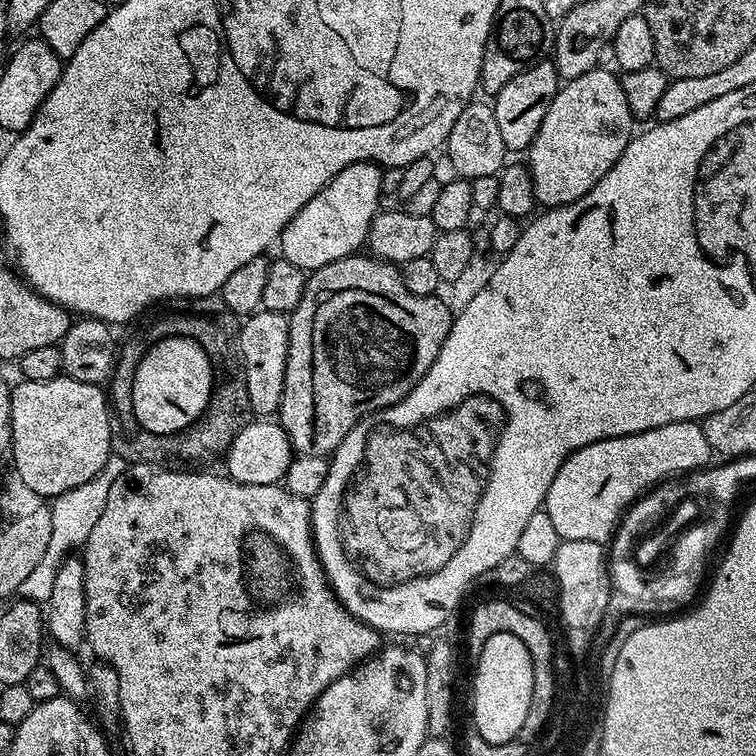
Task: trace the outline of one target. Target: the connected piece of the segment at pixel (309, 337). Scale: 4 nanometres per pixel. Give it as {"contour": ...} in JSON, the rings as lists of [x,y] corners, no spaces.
{"contour":[[[353,254],[341,260],[335,260],[326,266],[315,269],[307,277],[302,302],[298,302],[298,306],[288,316],[286,382],[284,383],[284,393],[278,413],[278,423],[287,434],[288,441],[291,442],[295,453],[301,456],[331,457],[332,453],[336,451],[336,447],[346,438],[346,434],[350,434],[352,427],[362,417],[369,416],[370,413],[383,408],[393,408],[399,400],[406,398],[406,394],[410,394],[410,390],[414,390],[414,386],[428,373],[430,366],[434,366],[434,362],[442,350],[442,342],[446,342],[446,338],[452,329],[453,309],[448,309],[439,298],[440,296],[436,294],[432,296],[412,294],[407,289],[403,271],[397,265],[387,260],[377,260],[371,254]]]}

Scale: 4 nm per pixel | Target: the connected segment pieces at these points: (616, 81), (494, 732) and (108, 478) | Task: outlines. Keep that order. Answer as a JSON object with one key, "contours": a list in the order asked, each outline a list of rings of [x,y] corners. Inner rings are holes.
{"contours":[[[[604,66],[592,68],[586,74],[567,81],[556,92],[554,102],[550,102],[550,110],[546,110],[546,118],[542,118],[542,126],[526,150],[526,167],[532,175],[537,205],[545,209],[557,208],[582,198],[605,176],[610,166],[618,162],[622,150],[626,150],[628,141],[634,135],[634,117],[630,106],[626,106],[620,76],[612,72],[607,72]]],[[[500,633],[488,638],[481,652],[474,660],[476,673],[472,676],[472,720],[474,730],[491,744],[505,744],[519,737],[522,722],[530,710],[530,698],[534,694],[534,666],[530,662],[530,650],[522,646],[514,634]]],[[[111,455],[108,457],[103,470],[90,482],[82,483],[81,486],[76,486],[73,490],[64,491],[61,495],[53,497],[50,504],[51,534],[49,545],[42,561],[34,570],[30,570],[29,577],[26,578],[20,588],[19,593],[23,599],[46,602],[50,598],[59,566],[74,551],[81,549],[85,541],[88,540],[91,530],[98,522],[99,515],[102,514],[103,507],[106,506],[110,487],[112,487],[115,479],[125,472],[126,468],[127,464],[124,459]]]]}

